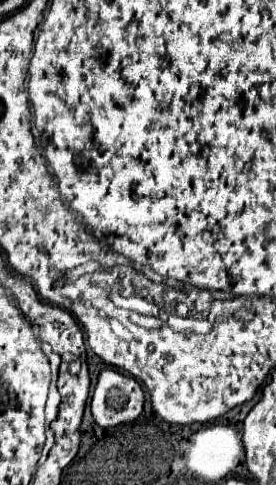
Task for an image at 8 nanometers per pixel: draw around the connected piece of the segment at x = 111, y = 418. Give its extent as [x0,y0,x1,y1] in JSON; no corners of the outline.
[91,368,143,428]

